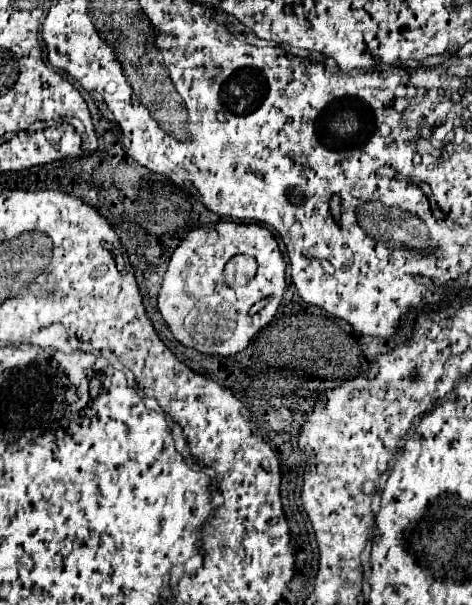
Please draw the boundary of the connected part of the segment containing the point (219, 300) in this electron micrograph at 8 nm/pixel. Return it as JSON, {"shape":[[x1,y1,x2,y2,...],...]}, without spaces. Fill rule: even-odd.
{"shape":[[219,222,219,224,207,224,187,234,187,238,179,244,179,248,173,252,171,262,167,266,159,296,157,296,157,310,161,312,163,320,167,322,171,334,177,342,181,342,187,348,195,348,201,354,217,354,217,356,233,356,247,348,249,340,271,322,275,316,281,298,285,292,285,260,277,246,277,240,273,234,259,226,245,226,245,230,231,234,231,222],[241,236,241,244,233,244,233,238],[237,248,245,254,251,254,257,260,257,274,255,278,243,288,243,296,235,296,233,290,223,280,223,268,231,258,231,250]]}

